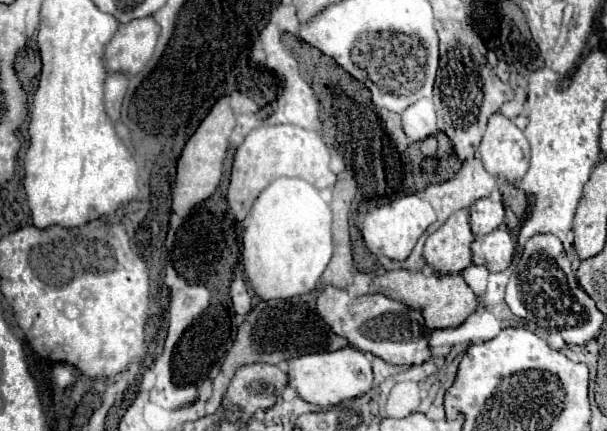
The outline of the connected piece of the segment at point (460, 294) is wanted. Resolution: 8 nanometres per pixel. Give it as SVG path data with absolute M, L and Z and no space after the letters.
M396 269L386 271L384 275L374 277L372 289L376 293L382 293L390 299L396 299L412 309L418 309L426 321L428 329L446 329L446 327L458 327L466 321L470 313L476 311L476 295L466 285L462 275L430 275L426 277L420 271L408 271L408 269Z

